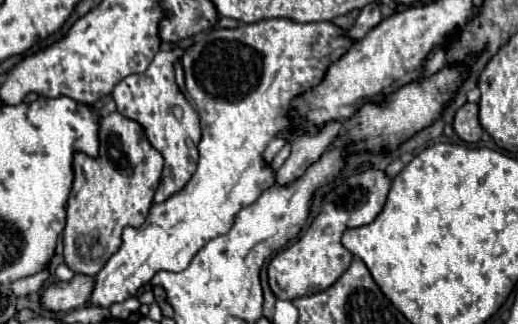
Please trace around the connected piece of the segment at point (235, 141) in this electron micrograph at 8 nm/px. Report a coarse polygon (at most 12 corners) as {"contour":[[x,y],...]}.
{"contour":[[285,18],[195,36],[187,186],[95,276],[111,308],[273,186],[261,154],[353,40]]}

